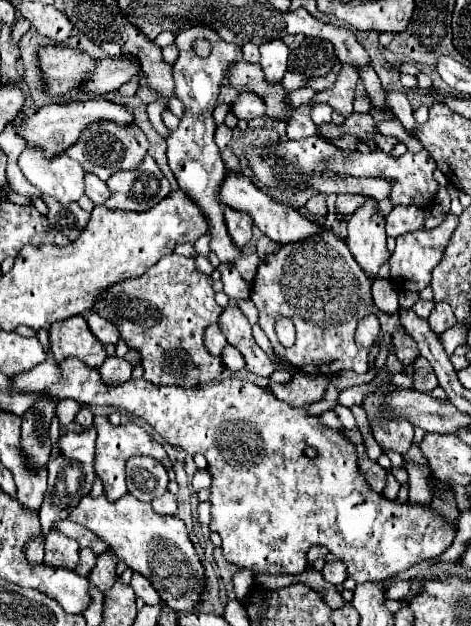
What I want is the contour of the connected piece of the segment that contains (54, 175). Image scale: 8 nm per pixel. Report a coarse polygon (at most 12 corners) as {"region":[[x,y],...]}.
{"region":[[25,149],[29,183],[59,203],[79,201],[87,171],[67,155]]}

